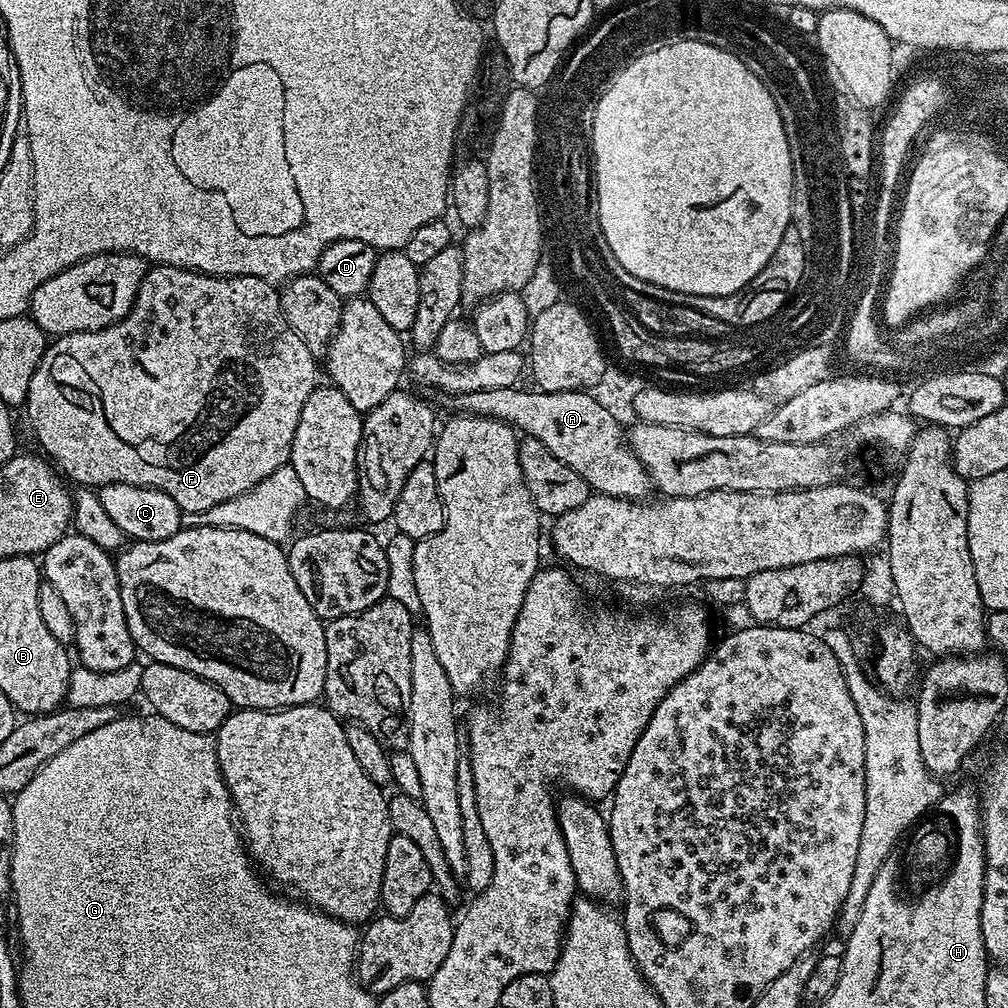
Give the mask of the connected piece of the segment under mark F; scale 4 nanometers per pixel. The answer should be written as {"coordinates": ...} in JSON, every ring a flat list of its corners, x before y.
{"coordinates":[[157,264,145,271,132,309,118,323,93,332,57,336,49,343,38,370,34,370,34,378,30,378,26,409,28,420,32,423,32,432,37,442,44,447,43,455,73,485,96,490,102,484,126,482,130,486,157,488,170,494,170,498,178,502,181,512,201,512,258,486,262,478,270,478,278,466,291,461,294,430,298,430,302,406,306,406,306,398,310,398,318,386,316,364,317,357,313,356,306,342,302,342,302,338,298,338,298,334,286,322,277,285,253,276,207,276,185,268]]}

